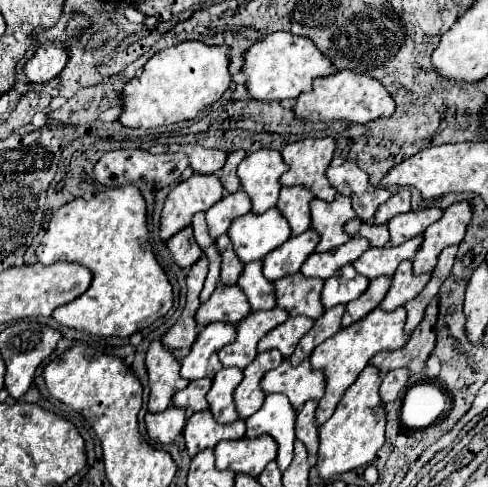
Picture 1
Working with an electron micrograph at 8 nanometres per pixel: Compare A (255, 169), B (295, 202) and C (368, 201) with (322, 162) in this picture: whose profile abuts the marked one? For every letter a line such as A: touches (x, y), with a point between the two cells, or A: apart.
A: touches (285, 171)
B: touches (303, 186)
C: touches (329, 181)

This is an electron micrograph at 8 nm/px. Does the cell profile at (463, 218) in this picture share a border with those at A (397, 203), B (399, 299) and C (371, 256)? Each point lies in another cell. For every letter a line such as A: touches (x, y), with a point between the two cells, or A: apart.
A: apart
B: touches (418, 273)
C: touches (419, 247)

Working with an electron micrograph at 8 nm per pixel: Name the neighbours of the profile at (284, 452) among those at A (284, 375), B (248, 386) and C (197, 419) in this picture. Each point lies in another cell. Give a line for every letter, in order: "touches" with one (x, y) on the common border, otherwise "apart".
A: touches (287, 398)
B: touches (259, 408)
C: touches (246, 427)

